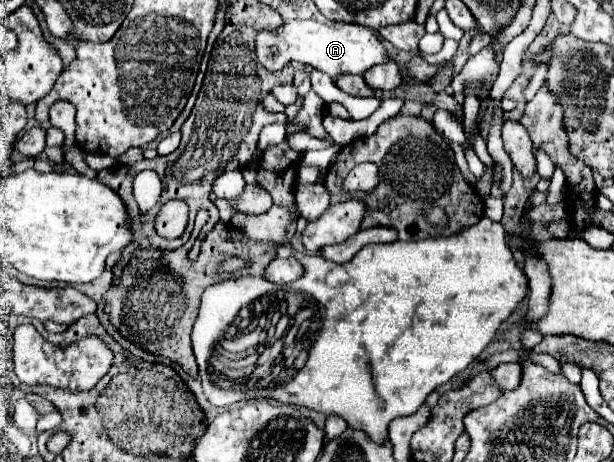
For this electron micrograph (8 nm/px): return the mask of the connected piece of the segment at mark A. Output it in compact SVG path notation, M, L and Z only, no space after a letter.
M293 20L285 22L275 34L261 32L257 36L257 58L259 64L263 64L271 72L277 72L285 64L297 60L329 74L333 80L343 72L363 74L367 68L391 60L385 44L379 40L375 30L363 24L347 24L347 22L321 24L317 20Z

